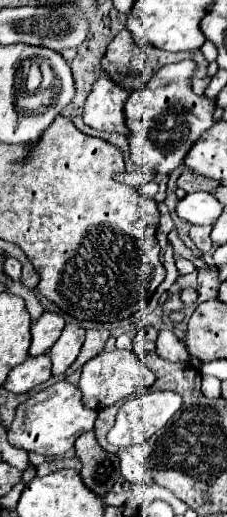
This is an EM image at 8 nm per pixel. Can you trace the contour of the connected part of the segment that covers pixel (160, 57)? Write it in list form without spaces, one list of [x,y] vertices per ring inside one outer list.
[[[125,29],[115,35],[113,43],[109,43],[109,47],[107,47],[107,51],[105,51],[105,57],[101,59],[101,69],[103,69],[103,73],[105,73],[113,83],[117,83],[119,87],[123,87],[123,89],[127,89],[129,93],[133,93],[133,91],[141,91],[141,89],[149,83],[149,79],[151,79],[161,67],[165,67],[165,65],[169,65],[169,63],[183,61],[183,59],[193,59],[193,61],[197,63],[197,69],[195,69],[195,73],[193,73],[193,77],[191,77],[191,85],[193,85],[193,91],[197,91],[197,95],[203,95],[203,91],[205,91],[205,87],[209,85],[211,77],[205,75],[209,63],[207,63],[207,59],[201,55],[201,51],[167,53],[167,51],[157,51],[157,49],[153,49],[153,47],[137,47],[137,43],[133,43],[133,35],[129,35],[129,31],[125,31]]]

